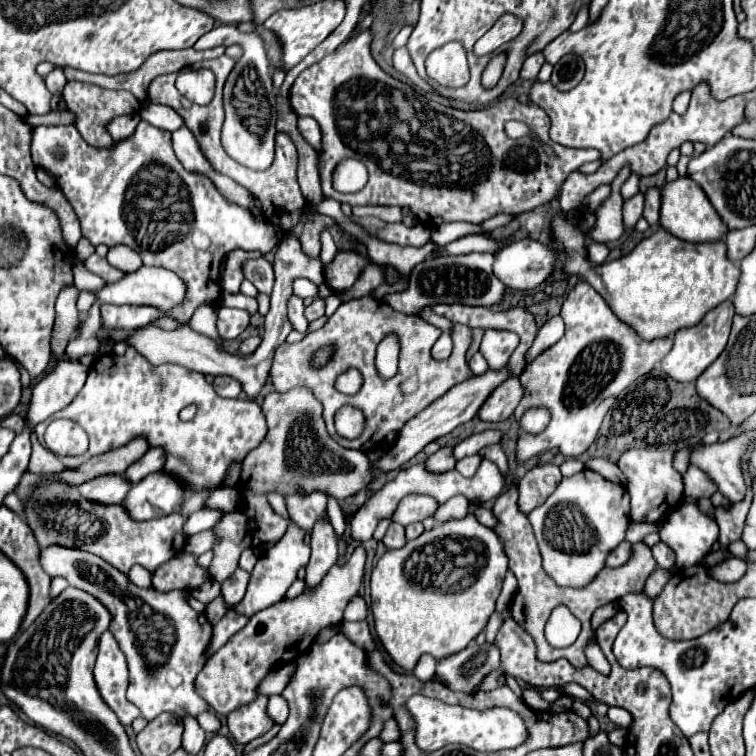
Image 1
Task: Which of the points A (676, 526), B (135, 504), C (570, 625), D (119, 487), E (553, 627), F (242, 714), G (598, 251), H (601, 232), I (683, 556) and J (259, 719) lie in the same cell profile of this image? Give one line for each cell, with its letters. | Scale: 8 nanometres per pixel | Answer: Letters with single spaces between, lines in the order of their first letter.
A I
B
C E
D
F J
G
H

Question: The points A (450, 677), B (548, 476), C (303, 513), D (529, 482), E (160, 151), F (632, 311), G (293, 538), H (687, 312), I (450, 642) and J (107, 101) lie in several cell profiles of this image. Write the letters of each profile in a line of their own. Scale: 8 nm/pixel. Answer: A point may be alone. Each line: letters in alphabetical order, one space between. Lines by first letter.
A
B D
C
E
F H
G
I
J

